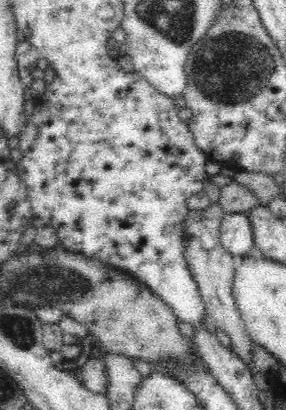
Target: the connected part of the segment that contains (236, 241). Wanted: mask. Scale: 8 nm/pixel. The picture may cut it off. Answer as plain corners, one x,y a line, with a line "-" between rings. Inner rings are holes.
226,213
220,226
219,240
225,251
236,257
251,253
255,239
248,214

